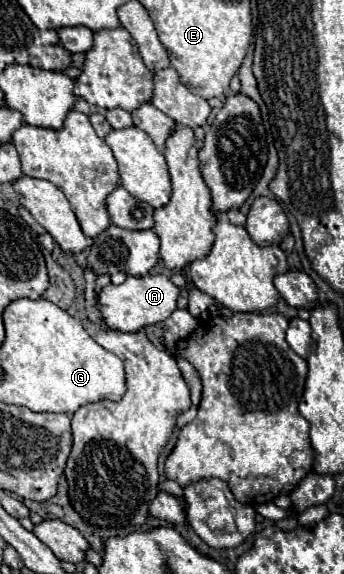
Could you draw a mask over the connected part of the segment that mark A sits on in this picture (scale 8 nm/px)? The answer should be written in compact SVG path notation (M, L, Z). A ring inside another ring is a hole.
M144 275L144 277L126 277L122 285L106 285L100 293L100 301L96 307L100 309L104 321L118 331L134 333L144 329L146 325L166 321L176 309L176 301L180 297L180 287L176 287L168 275Z

